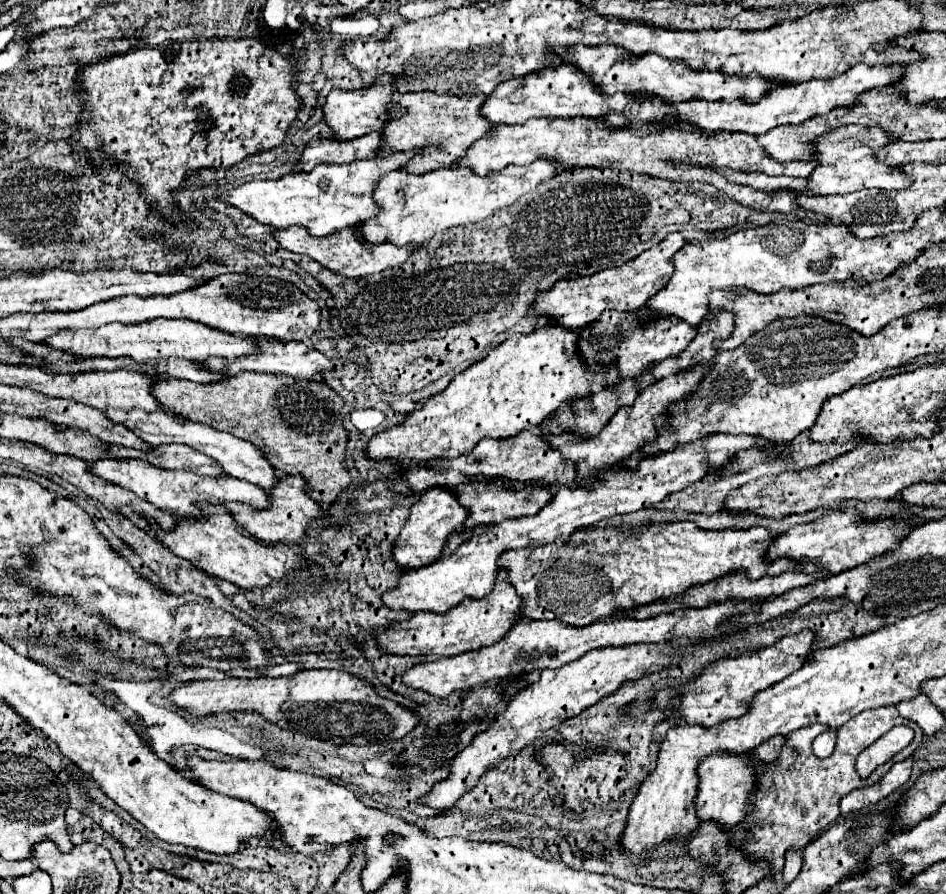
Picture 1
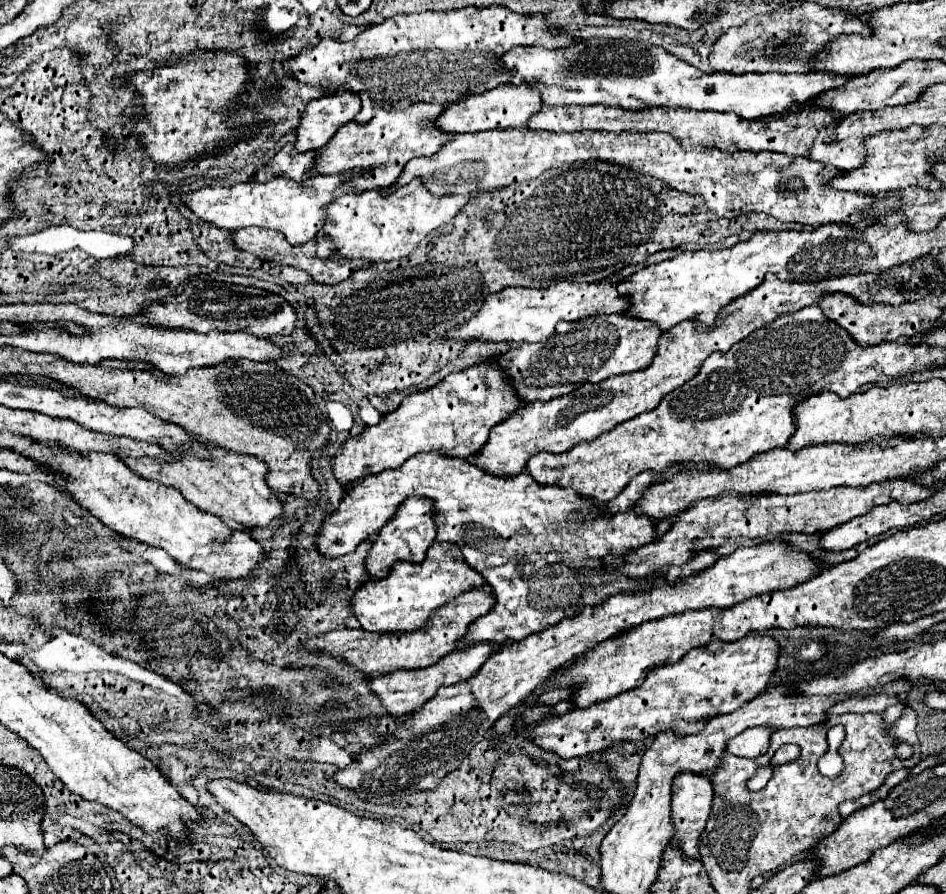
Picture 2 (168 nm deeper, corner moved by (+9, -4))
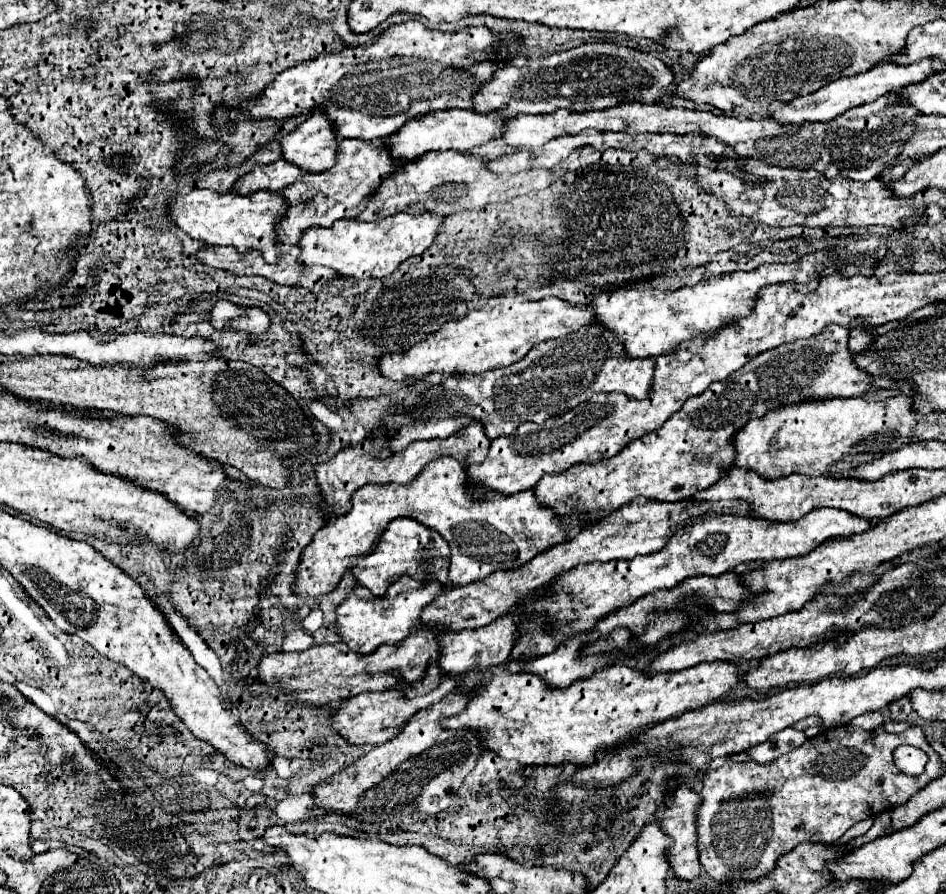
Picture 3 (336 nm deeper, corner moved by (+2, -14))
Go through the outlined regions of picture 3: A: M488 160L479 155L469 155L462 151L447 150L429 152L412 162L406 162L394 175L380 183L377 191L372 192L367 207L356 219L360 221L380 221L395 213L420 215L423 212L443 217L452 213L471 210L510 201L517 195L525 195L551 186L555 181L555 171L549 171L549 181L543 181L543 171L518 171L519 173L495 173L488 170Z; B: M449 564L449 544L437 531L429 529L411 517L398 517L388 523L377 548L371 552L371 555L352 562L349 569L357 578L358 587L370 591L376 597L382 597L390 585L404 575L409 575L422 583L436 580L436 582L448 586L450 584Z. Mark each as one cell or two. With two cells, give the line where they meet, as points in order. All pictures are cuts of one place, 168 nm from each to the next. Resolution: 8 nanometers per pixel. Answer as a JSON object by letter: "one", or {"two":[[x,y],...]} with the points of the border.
{"A":"one","B":"one"}

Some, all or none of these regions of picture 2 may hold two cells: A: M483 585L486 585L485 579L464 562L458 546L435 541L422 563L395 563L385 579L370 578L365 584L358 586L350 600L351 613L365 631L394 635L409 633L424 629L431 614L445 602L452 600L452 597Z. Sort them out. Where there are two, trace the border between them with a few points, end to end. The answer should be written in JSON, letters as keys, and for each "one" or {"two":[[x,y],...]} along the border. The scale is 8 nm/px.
{"A":"one"}

